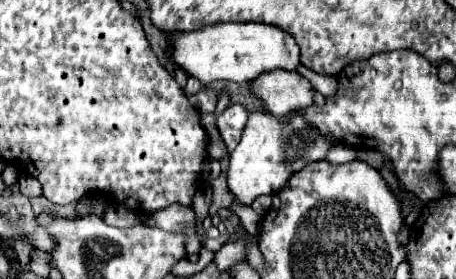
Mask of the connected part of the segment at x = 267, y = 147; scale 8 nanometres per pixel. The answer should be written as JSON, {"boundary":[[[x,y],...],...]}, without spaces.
{"boundary":[[[254,111],[248,117],[240,145],[230,153],[226,183],[236,195],[238,203],[250,207],[256,197],[266,193],[274,195],[276,191],[280,191],[280,187],[284,187],[284,183],[296,171],[300,171],[300,167],[324,159],[328,149],[332,149],[334,145],[336,143],[332,141],[320,139],[320,135],[316,135],[316,131],[312,131],[308,123],[304,123],[302,115],[296,115],[290,123],[286,123],[270,113]]]}

